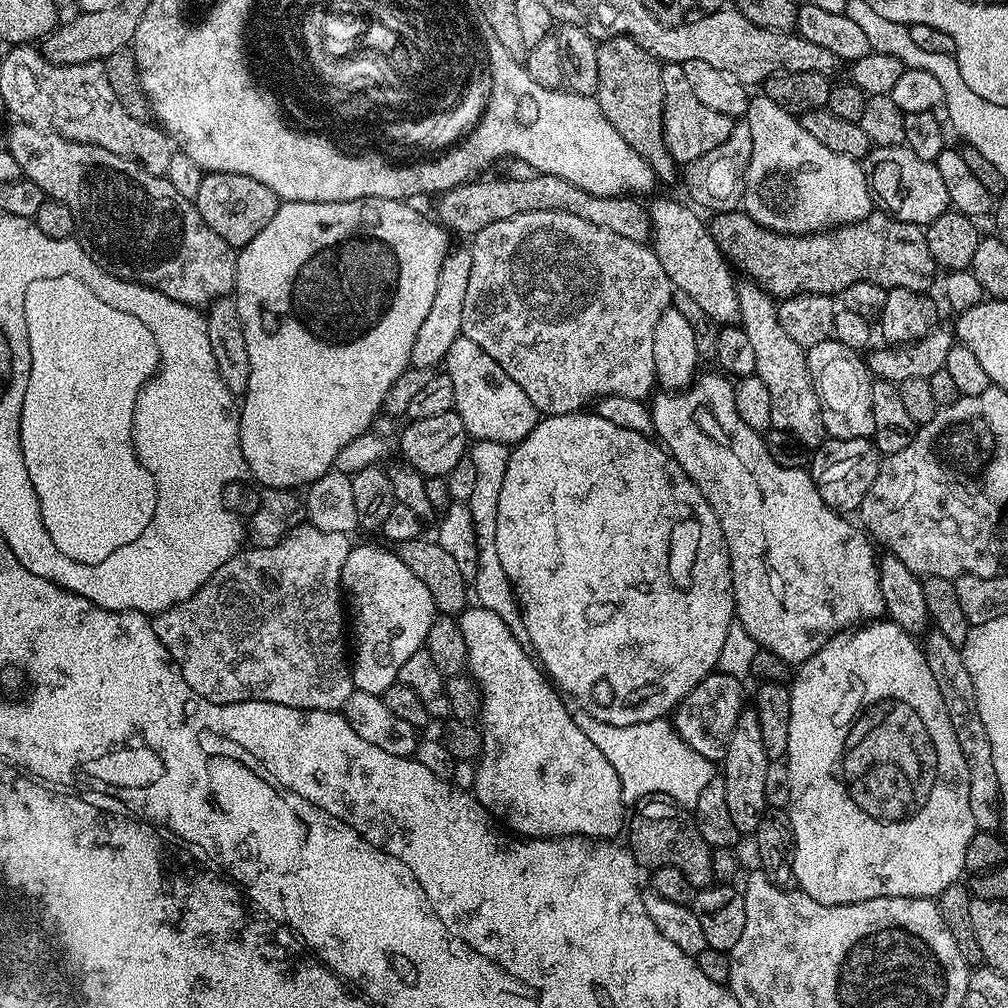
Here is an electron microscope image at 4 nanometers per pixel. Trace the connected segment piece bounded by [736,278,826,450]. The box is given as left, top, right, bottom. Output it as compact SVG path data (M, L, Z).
M747 278L741 279L737 283L736 289L738 290L738 306L740 307L740 324L746 330L747 336L750 337L750 343L754 345L755 375L760 376L762 382L766 382L766 390L770 390L770 410L772 411L773 425L794 434L794 438L798 438L804 443L805 449L815 450L819 448L826 439L826 433L823 416L820 413L820 399L814 390L812 379L808 373L808 358L805 349L800 348L798 342L794 342L794 338L790 338L790 334L786 334L786 329L778 320L776 313L777 301L767 290Z

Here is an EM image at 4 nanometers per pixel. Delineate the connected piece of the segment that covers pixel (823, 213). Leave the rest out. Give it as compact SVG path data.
M757 94L749 99L746 119L750 134L754 138L754 150L748 167L748 181L744 184L742 208L750 219L764 228L769 228L771 232L785 232L787 236L806 236L835 230L842 224L857 224L873 215L874 197L870 176L861 161L852 160L822 146L822 142L818 142L818 138L805 130L793 113L782 110L778 102L766 95Z

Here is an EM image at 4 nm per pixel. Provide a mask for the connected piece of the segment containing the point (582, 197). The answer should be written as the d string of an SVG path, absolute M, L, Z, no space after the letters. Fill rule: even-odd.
M528 174L517 180L484 180L477 178L467 184L460 184L439 197L436 204L435 219L443 224L449 233L461 232L465 238L486 230L494 222L502 222L502 218L514 218L514 214L530 214L534 210L554 210L574 214L574 218L586 218L586 222L594 222L594 226L602 226L606 230L614 230L614 234L622 234L622 238L630 238L630 242L645 243L652 235L652 218L647 207L642 208L637 199L623 196L595 196L574 182L566 182L566 178L558 178L554 174Z

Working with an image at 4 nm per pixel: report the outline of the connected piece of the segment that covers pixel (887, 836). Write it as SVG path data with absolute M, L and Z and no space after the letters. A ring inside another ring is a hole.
M877 618L855 630L839 632L837 636L828 640L819 650L803 664L795 669L794 679L790 684L790 722L788 723L788 750L786 763L790 770L790 802L786 809L792 823L792 838L794 847L790 857L790 867L795 883L799 891L805 892L810 898L814 898L823 904L853 904L854 902L866 902L870 898L890 898L891 896L923 896L936 898L946 886L957 883L965 875L964 863L966 862L966 850L974 838L977 826L974 822L974 814L970 814L970 770L966 770L966 758L962 754L962 746L958 746L958 737L954 734L954 726L950 726L950 714L946 714L946 702L942 702L942 694L938 690L938 682L934 682L934 673L924 657L924 649L918 643L917 637L910 635L902 626L898 626L887 618Z

